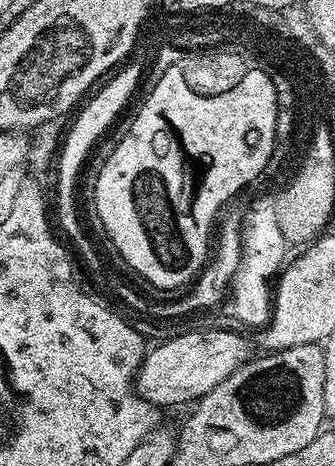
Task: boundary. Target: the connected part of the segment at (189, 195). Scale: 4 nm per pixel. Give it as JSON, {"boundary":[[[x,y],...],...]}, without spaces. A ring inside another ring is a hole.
{"boundary":[[[166,65],[155,88],[144,95],[142,102],[137,115],[127,122],[123,140],[115,144],[115,152],[107,156],[98,172],[94,200],[112,249],[121,253],[126,267],[139,272],[155,288],[176,290],[188,287],[210,257],[211,235],[221,207],[263,172],[272,154],[276,143],[275,86],[265,74],[249,74],[233,94],[201,102],[185,90],[185,82]]]}

